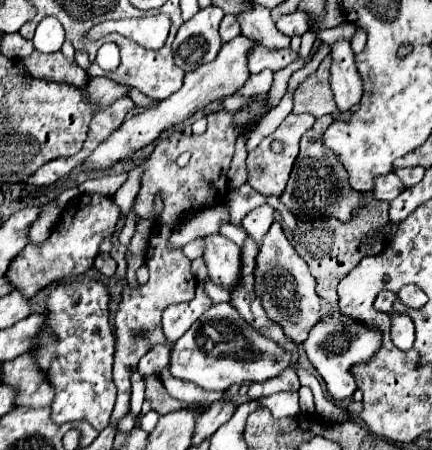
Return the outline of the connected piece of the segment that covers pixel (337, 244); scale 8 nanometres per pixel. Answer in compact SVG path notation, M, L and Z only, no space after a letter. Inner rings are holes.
M372 199L370 205L360 207L348 223L340 223L332 217L324 217L318 221L302 221L302 219L298 221L296 233L294 233L294 249L308 263L310 273L318 281L316 291L324 301L328 301L328 303L338 301L336 285L362 261L362 257L382 253L384 227L390 223L388 209L390 209L388 201Z

